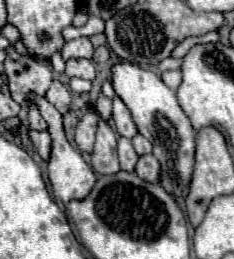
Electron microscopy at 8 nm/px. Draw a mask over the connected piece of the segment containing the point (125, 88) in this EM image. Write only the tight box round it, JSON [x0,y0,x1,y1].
[110,62,196,196]

